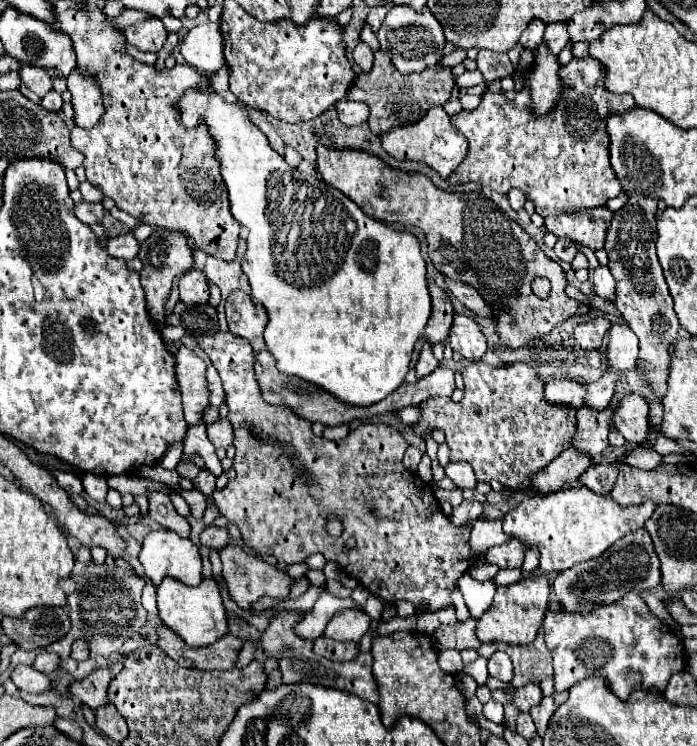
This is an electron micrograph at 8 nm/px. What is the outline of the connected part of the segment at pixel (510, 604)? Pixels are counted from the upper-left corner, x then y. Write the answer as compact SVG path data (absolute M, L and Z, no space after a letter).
M529 576L517 584L511 586L501 586L497 588L493 606L477 620L475 634L481 642L495 642L495 644L529 644L535 640L543 616L547 612L547 602L549 602L549 582L545 576Z

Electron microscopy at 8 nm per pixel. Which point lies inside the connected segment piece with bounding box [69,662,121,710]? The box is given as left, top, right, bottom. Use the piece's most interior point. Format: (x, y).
(92, 690)

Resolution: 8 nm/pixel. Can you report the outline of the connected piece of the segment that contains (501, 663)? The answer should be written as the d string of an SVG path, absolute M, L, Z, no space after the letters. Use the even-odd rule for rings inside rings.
M497 650L491 658L489 658L489 674L503 680L503 682L511 682L513 680L513 666L511 666L511 658L507 656L505 650Z

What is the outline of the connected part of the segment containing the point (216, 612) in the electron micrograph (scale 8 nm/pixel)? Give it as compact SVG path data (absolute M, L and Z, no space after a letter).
M163 578L157 588L157 610L159 618L165 626L175 630L189 646L209 646L217 642L229 632L227 624L227 610L223 606L217 582L213 578L203 578L199 586L185 586L175 578Z

